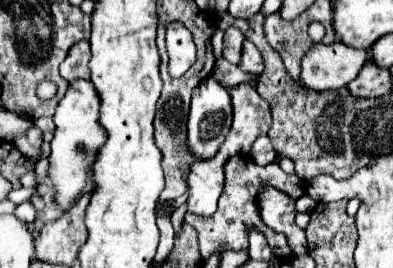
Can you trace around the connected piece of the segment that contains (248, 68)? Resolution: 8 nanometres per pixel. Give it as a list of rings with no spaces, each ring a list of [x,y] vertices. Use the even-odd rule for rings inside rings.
[[[243,43],[243,55],[241,55],[239,67],[245,73],[255,73],[255,75],[259,75],[263,71],[263,57],[253,43]]]

